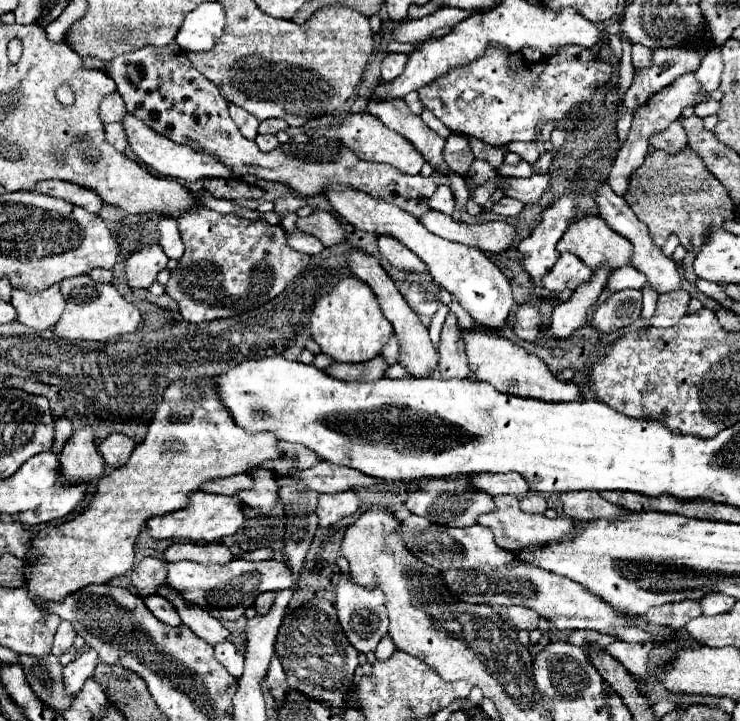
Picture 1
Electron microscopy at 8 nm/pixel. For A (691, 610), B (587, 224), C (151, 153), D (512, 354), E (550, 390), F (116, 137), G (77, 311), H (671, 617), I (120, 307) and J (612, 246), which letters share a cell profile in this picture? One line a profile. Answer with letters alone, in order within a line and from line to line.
A H
B J
C
D E
F
G I

